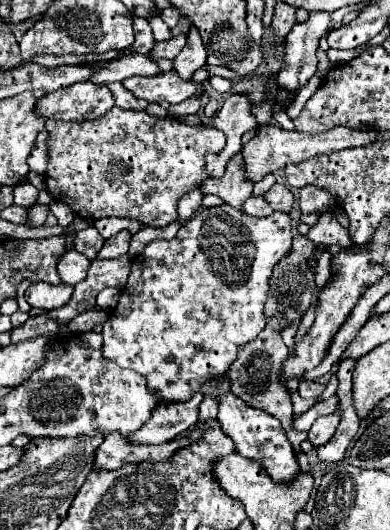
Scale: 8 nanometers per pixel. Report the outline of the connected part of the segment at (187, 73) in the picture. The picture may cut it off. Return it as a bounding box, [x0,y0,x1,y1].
[175,27,207,79]

